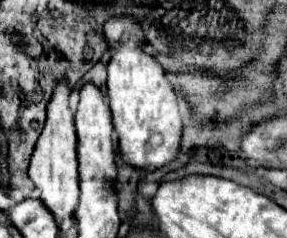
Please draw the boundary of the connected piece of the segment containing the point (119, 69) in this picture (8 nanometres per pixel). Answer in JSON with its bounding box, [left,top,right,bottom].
[105,16,183,172]

